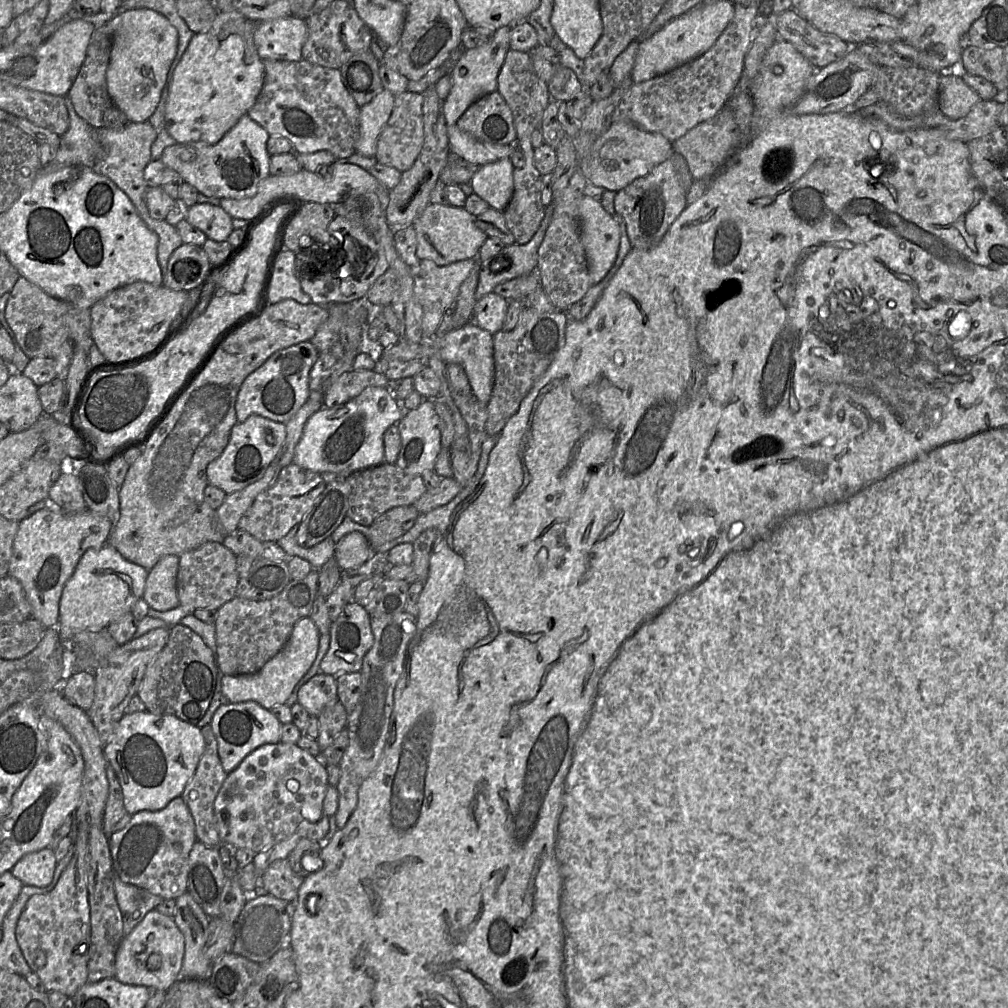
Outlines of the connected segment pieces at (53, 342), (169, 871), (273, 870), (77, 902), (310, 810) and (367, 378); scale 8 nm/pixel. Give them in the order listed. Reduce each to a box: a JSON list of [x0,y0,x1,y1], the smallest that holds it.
[[4,276,68,359],[109,796,197,900],[260,859,302,902],[16,824,91,1000],[214,742,329,854],[324,370,390,407]]

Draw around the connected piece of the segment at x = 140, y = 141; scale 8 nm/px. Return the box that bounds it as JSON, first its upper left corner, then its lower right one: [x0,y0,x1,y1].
[93,121,157,222]

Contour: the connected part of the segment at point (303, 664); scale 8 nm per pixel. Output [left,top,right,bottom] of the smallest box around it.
[221,617,320,709]

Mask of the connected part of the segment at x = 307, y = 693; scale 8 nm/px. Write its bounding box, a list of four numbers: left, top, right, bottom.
[298,672,338,716]

